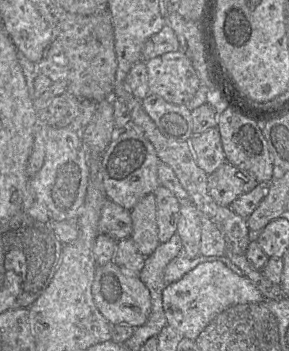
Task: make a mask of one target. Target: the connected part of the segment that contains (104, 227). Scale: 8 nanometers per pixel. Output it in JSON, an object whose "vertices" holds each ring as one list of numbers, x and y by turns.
{"vertices":[[107,198,101,210,98,231,116,241,129,238,131,234,130,210]]}

